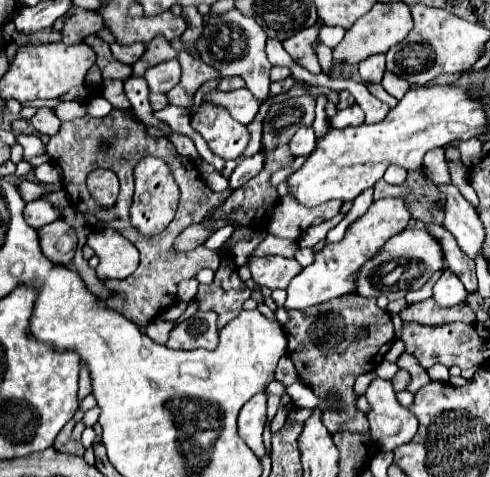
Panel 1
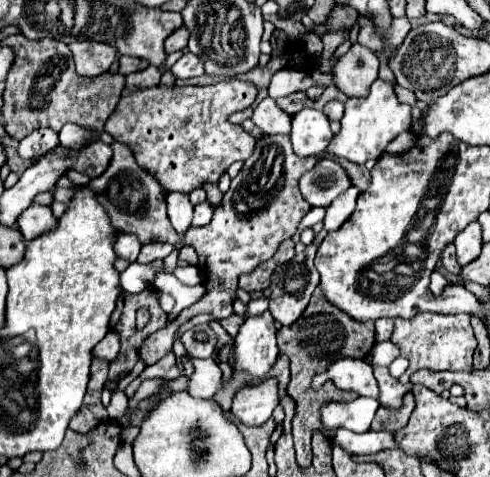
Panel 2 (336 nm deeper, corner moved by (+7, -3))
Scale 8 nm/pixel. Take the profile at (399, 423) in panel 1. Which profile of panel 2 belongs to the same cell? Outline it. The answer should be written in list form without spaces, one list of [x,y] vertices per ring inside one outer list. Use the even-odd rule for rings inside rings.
[[[351,357],[337,359],[335,363],[331,363],[327,371],[313,378],[313,388],[320,389],[327,381],[333,381],[337,389],[377,399],[377,381],[373,377],[373,369],[363,359],[351,359]]]

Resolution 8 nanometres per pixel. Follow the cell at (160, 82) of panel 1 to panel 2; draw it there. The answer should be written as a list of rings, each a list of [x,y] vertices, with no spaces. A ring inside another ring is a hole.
[[[187,51],[187,53],[171,67],[171,71],[175,73],[177,79],[189,79],[189,77],[199,77],[199,75],[203,75],[203,73],[205,73],[205,67],[203,67],[203,61],[201,61],[197,55],[193,55],[193,53]]]

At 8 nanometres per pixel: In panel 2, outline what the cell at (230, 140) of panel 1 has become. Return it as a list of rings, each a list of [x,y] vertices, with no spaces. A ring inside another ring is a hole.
[[[227,79],[205,87],[149,87],[121,97],[105,131],[125,143],[139,167],[147,169],[167,191],[191,193],[219,177],[239,159],[249,159],[255,139],[241,125],[229,123],[229,115],[253,105],[257,87],[249,81]]]

